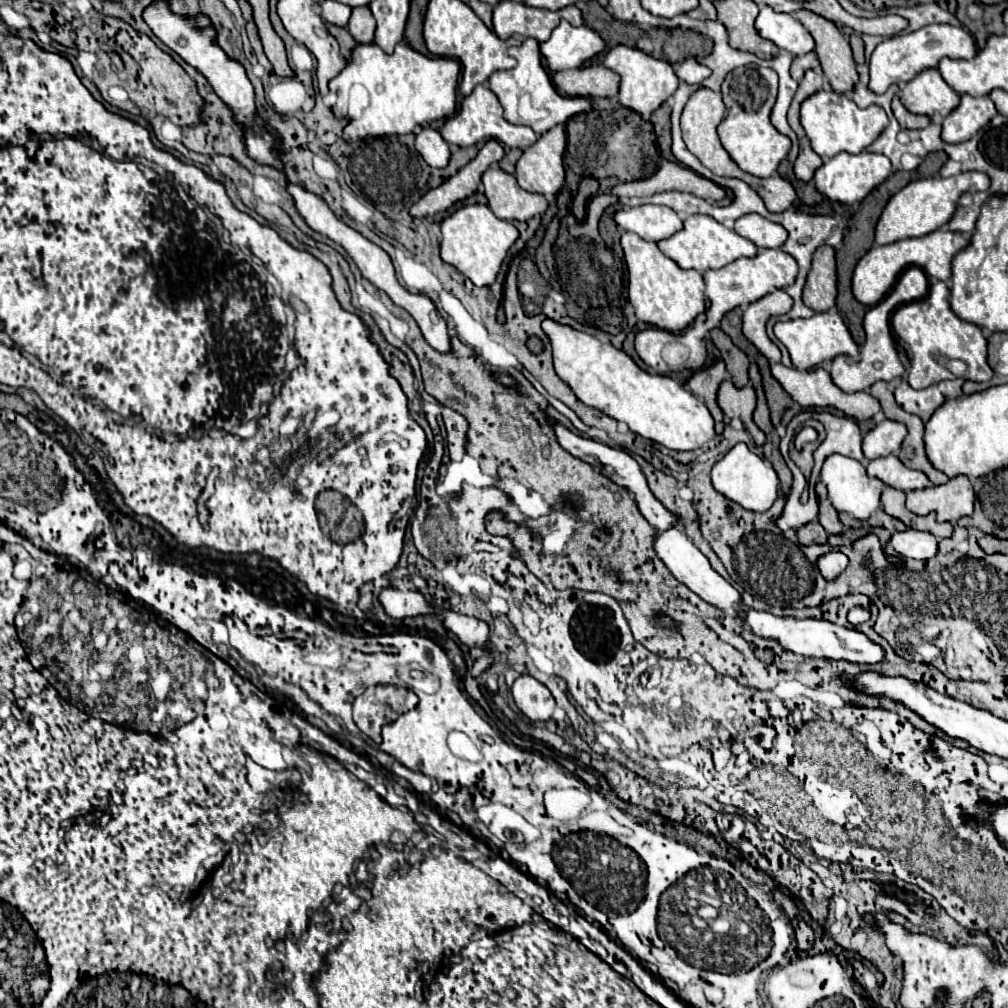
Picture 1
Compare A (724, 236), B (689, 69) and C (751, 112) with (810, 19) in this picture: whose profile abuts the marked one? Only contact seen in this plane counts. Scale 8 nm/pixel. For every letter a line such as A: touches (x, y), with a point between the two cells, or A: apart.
A: apart
B: apart
C: apart

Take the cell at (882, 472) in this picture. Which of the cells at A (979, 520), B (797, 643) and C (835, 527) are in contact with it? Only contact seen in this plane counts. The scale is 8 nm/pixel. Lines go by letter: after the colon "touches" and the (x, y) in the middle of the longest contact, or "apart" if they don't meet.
A: apart
B: apart
C: apart

